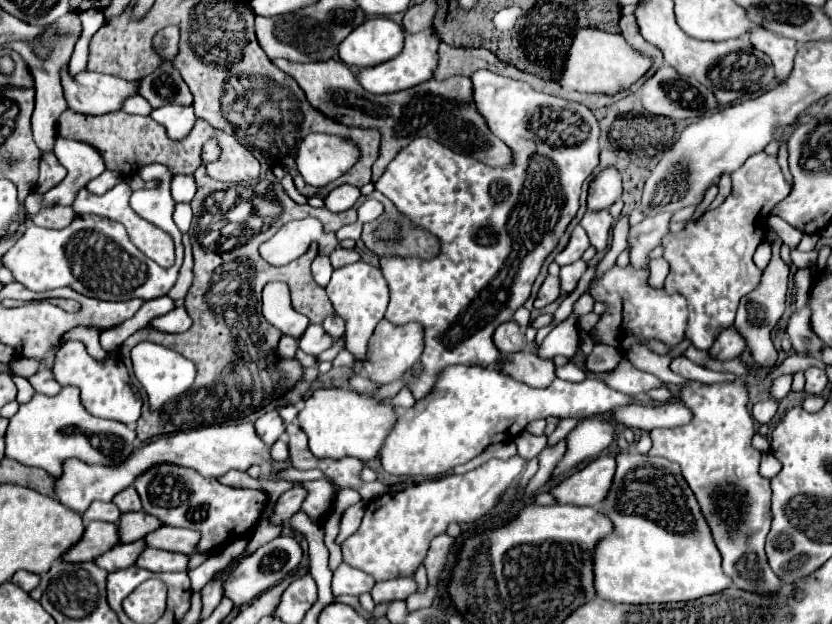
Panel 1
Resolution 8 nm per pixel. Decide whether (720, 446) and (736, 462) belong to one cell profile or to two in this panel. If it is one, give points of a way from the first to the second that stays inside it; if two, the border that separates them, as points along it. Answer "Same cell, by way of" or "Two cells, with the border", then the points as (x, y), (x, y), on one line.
Same cell, by way of (732, 450)

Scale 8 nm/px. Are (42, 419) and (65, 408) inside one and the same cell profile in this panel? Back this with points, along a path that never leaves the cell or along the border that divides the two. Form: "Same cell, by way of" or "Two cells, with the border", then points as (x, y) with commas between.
Same cell, by way of (53, 411)

